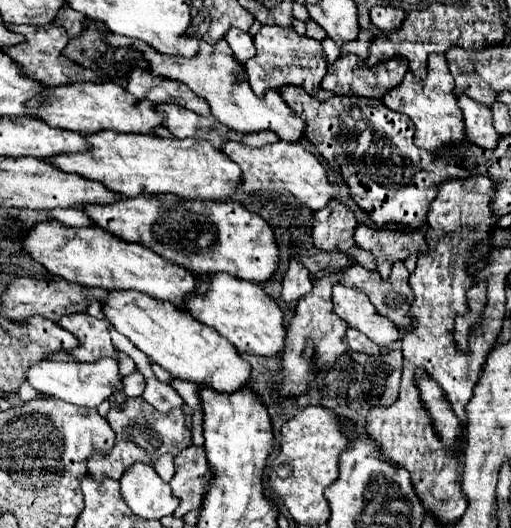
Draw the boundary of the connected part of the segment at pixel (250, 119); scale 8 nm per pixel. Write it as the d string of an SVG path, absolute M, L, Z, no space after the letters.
M109 33L109 45L113 45L113 47L133 45L135 49L143 51L143 57L151 63L151 73L185 83L191 91L195 91L197 95L207 99L207 103L211 107L211 115L217 121L221 121L223 125L235 129L235 131L253 133L253 131L261 131L261 129L271 129L279 135L279 139L285 139L291 143L307 141L303 119L299 115L295 115L295 111L283 101L279 91L269 89L265 93L265 97L257 97L253 93L253 89L249 87L249 81L245 77L243 63L235 59L235 55L225 39L219 39L215 45L201 41L201 53L195 59L163 55L163 53L155 51L153 47L147 47L145 43L139 43L135 39L131 41L131 39L115 35L115 33Z

